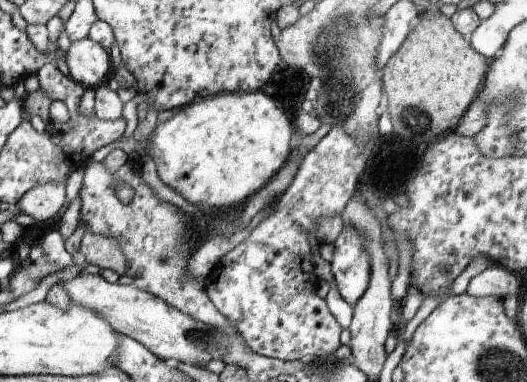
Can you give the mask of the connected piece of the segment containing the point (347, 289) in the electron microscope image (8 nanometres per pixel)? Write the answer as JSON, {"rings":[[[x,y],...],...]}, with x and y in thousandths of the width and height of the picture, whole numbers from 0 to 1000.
{"rings":[[[653,586],[632,639],[634,675],[626,688],[632,733],[649,780],[676,801],[700,754],[702,665],[691,649],[691,623],[664,586]]]}

